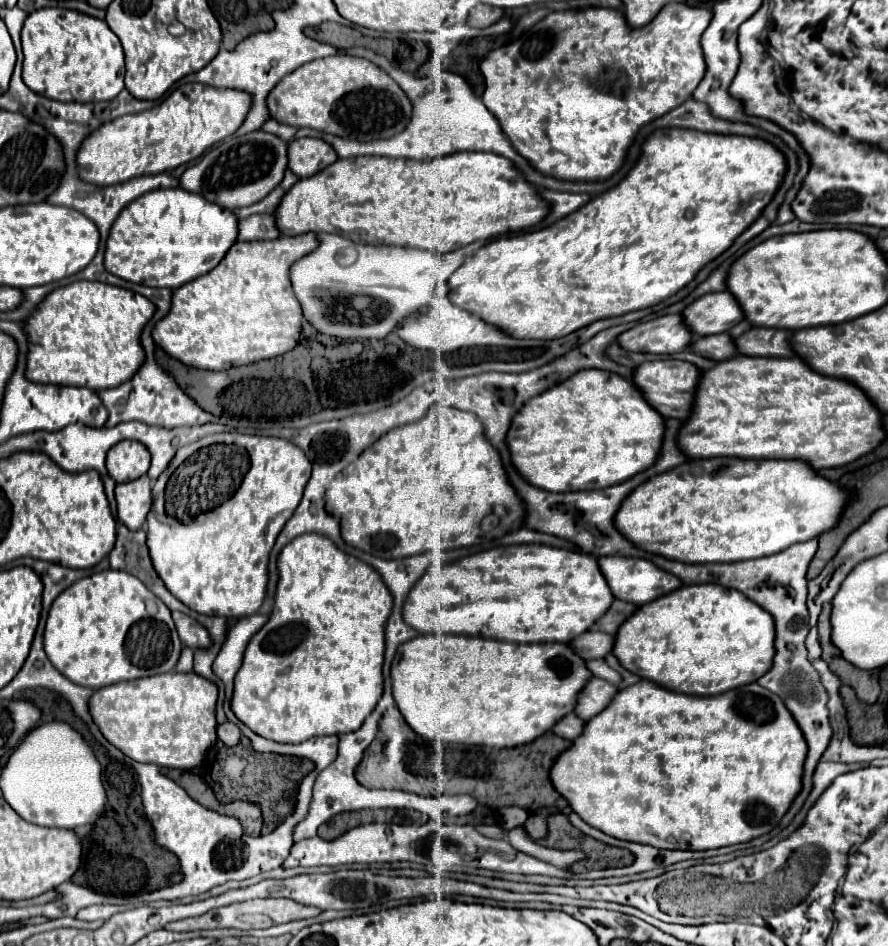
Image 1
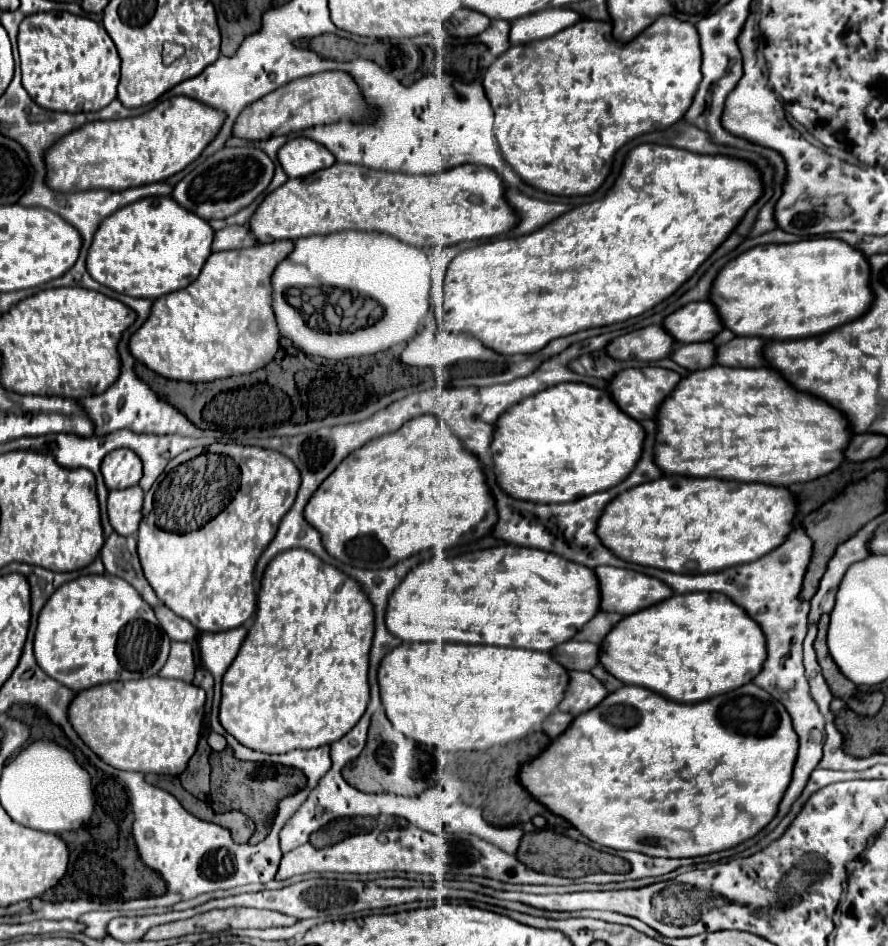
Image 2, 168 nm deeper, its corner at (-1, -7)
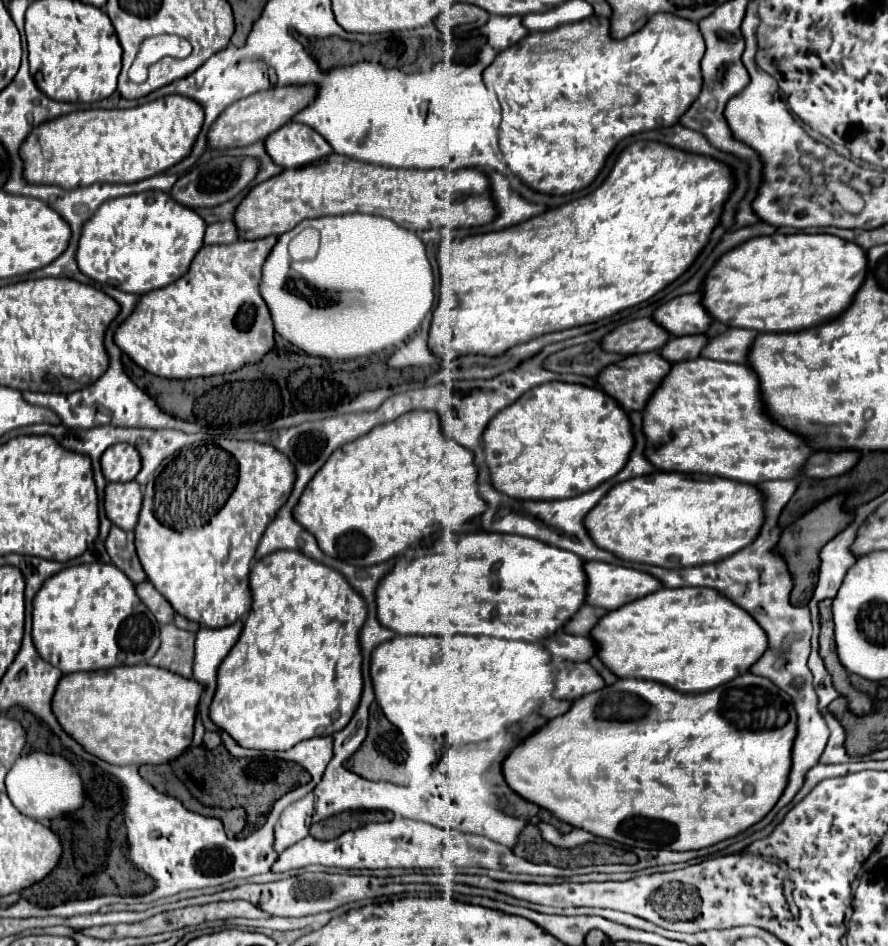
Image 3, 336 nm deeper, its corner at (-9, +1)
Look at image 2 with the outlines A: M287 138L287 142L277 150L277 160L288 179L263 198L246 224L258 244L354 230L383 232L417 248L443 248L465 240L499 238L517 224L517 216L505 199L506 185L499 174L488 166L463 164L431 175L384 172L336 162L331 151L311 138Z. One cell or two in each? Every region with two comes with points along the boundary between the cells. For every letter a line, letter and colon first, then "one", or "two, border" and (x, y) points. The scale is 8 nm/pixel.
A: two, border (335, 162), (303, 177), (288, 178)

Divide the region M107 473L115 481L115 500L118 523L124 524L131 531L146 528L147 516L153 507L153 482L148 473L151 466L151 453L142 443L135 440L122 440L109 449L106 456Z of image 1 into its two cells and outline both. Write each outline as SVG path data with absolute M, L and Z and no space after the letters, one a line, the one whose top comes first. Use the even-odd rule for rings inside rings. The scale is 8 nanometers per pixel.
M122 440L109 449L106 456L107 473L116 484L147 475L151 466L151 453L142 443Z
M148 475L116 485L118 523L131 531L146 528L147 516L153 507L152 486Z

